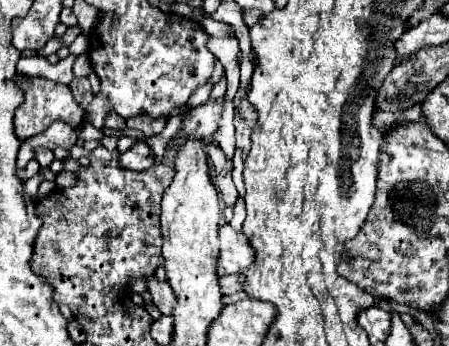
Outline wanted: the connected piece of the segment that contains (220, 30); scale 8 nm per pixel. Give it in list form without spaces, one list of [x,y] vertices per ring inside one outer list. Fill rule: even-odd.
[[[204,18],[200,22],[200,26],[210,34],[210,36],[234,36],[234,28],[228,26],[228,24],[222,24],[222,22],[216,22],[212,18]]]

